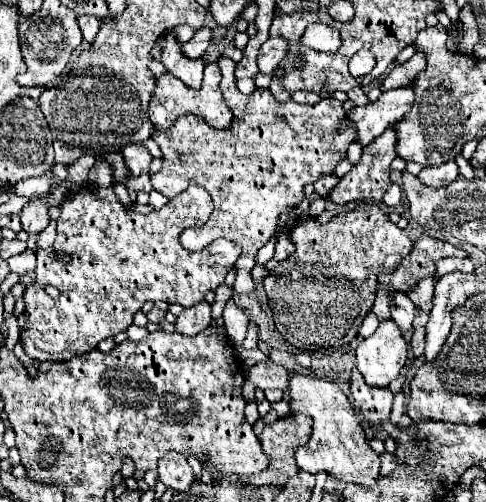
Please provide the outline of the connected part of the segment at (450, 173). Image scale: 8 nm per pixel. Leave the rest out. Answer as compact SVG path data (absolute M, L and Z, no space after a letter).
M448 161L434 169L422 169L422 173L418 177L422 179L422 183L426 183L430 187L442 187L442 185L448 185L450 181L454 181L458 175L460 175L460 171L458 171L456 161Z

